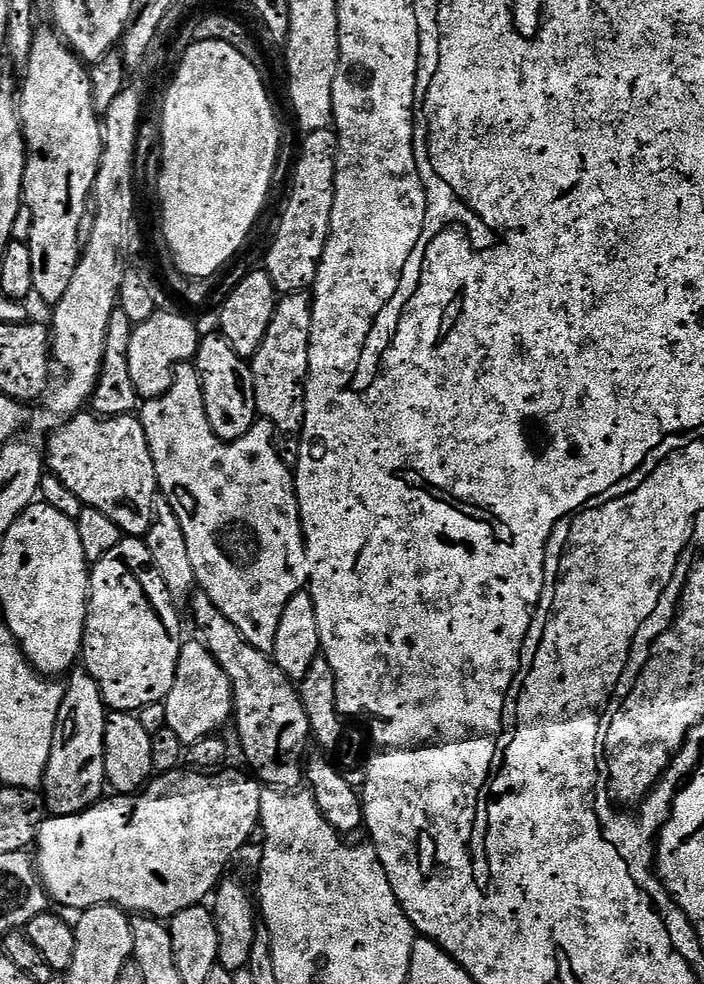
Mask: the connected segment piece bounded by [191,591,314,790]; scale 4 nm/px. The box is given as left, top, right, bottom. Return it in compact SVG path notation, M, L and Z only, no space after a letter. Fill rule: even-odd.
M197 591L192 598L192 620L200 631L199 639L214 653L217 662L232 679L234 708L238 713L238 720L240 716L240 744L244 747L244 754L249 762L256 767L255 775L265 785L276 790L299 789L305 779L306 757L310 752L308 739L314 735L314 729L312 720L306 714L303 702L300 701L297 685L288 679L287 674L276 665L275 659L269 653L260 652L242 635L238 626L234 626L234 622L230 622L230 618L226 618L226 614L218 610L218 606L214 606L209 596Z

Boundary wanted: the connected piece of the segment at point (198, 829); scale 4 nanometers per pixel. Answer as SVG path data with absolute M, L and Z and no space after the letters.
M177 770L157 775L143 790L135 794L116 794L109 798L101 799L99 804L94 804L84 812L70 814L69 816L49 815L40 827L40 834L36 837L34 845L34 863L37 872L40 873L40 880L44 883L49 897L56 900L64 908L76 908L83 910L93 908L99 904L114 904L124 909L129 914L141 916L154 916L157 918L171 918L177 916L182 910L194 908L205 903L204 899L211 897L216 892L218 885L225 879L224 871L228 863L240 852L240 847L252 836L252 831L257 831L261 823L260 818L260 794L262 784L259 779L251 775L243 776L240 772L221 771L219 774L209 774L207 771Z

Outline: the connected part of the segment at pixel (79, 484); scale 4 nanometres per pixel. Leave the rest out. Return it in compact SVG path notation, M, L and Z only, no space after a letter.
M81 410L65 419L48 440L46 464L58 479L89 508L96 508L128 538L147 537L156 523L156 467L142 422L135 416L101 418Z

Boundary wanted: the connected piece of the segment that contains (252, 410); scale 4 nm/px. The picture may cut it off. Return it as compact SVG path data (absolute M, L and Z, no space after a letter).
M219 331L201 335L200 345L194 357L194 367L200 374L204 405L208 421L218 438L231 442L242 438L256 425L256 383L251 363L234 350L234 346Z

